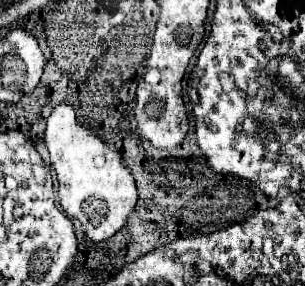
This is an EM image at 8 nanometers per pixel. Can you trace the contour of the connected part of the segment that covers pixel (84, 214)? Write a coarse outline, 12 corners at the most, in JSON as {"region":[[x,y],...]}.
{"region":[[67,103],[45,145],[65,213],[93,243],[137,205],[121,153]]}

